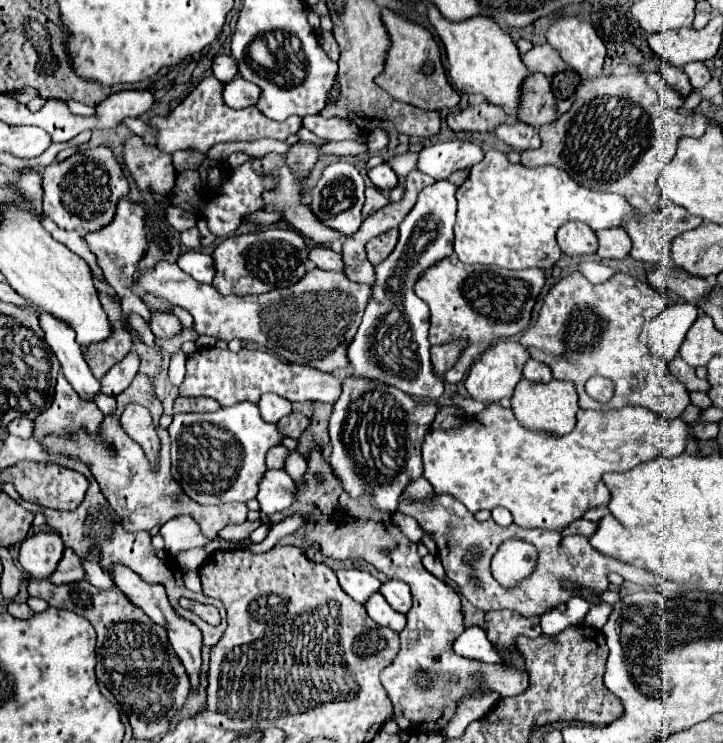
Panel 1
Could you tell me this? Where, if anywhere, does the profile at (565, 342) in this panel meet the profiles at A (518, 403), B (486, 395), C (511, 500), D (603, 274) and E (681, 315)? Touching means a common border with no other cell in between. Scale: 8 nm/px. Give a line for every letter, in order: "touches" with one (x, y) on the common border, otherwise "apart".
A: touches (574, 387)
B: touches (525, 347)
C: touches (632, 405)
D: touches (591, 281)
E: touches (642, 333)

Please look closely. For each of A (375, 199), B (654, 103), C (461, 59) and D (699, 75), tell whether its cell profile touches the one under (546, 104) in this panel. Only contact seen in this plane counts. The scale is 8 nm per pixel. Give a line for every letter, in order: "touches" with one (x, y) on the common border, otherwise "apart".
A: apart
B: touches (549, 123)
C: touches (521, 93)
D: apart

